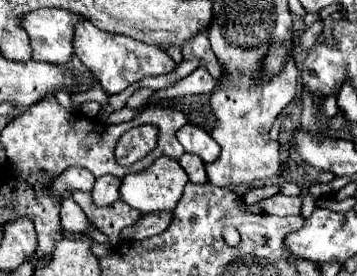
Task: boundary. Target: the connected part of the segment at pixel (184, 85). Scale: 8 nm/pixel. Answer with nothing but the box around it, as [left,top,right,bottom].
[149,68,216,102]

